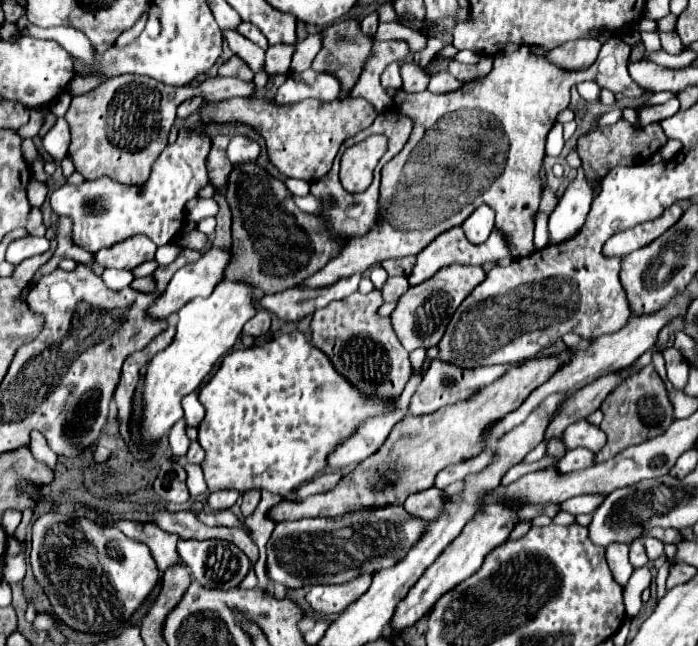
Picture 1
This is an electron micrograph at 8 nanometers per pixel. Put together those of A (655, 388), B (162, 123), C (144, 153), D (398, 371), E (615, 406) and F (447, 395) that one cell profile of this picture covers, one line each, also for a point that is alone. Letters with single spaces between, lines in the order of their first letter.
A E
B C
D
F

